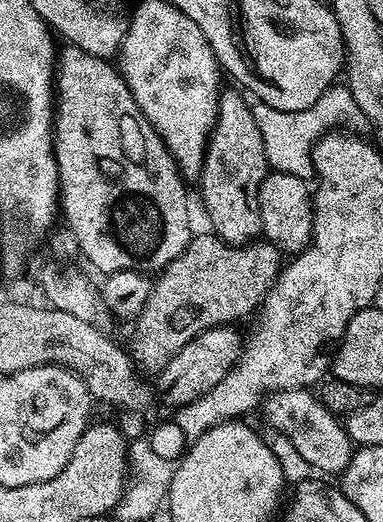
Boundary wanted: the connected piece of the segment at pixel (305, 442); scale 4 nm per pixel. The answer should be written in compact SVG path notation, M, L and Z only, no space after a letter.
M293 388L283 392L271 392L260 405L266 411L266 420L278 432L286 435L294 452L306 464L315 468L315 473L346 471L348 462L354 457L356 445L346 432L343 421L322 405L321 399L311 389Z

